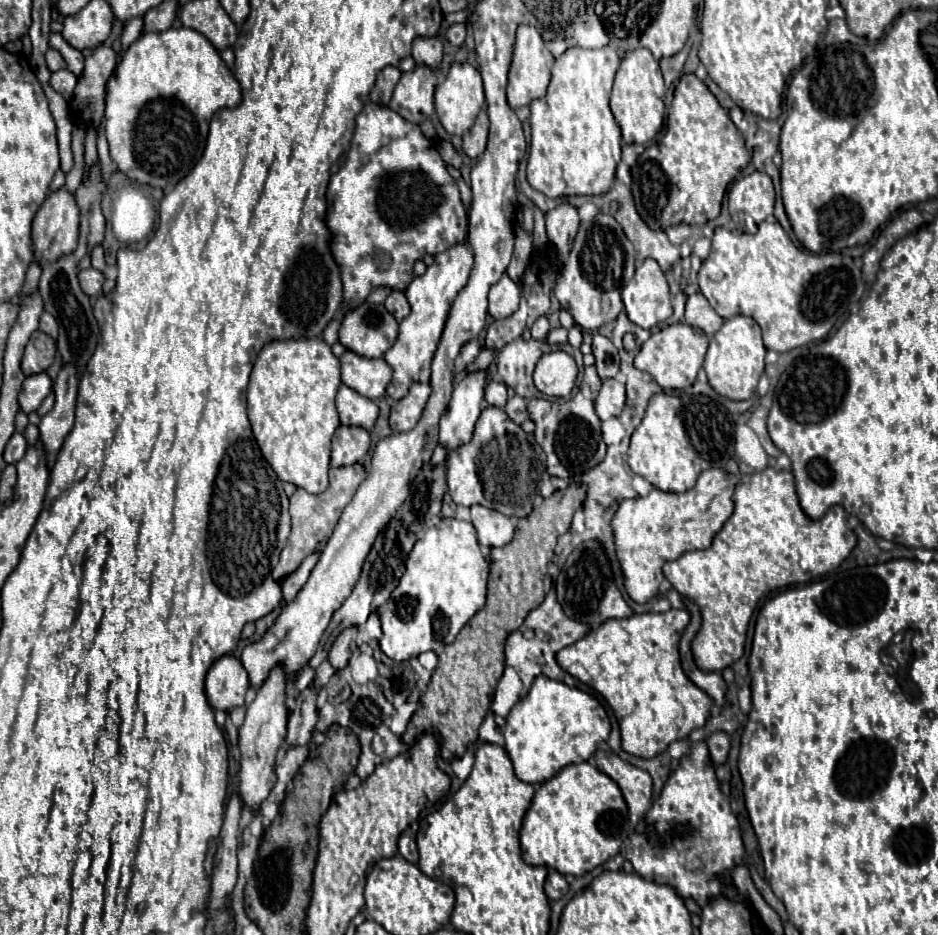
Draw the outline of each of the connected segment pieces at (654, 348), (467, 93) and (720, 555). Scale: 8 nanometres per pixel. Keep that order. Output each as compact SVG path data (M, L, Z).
M672 324L672 326L660 328L642 344L634 360L634 366L638 370L650 372L662 388L682 390L694 384L696 374L702 368L706 350L708 350L708 336L704 332L692 328L690 324Z
M468 62L452 64L444 82L438 84L436 98L434 98L436 114L438 114L438 120L444 126L444 130L452 136L462 136L464 132L468 132L472 128L482 104L484 104L484 86L482 86L480 72L474 66L470 66Z
M772 468L754 472L748 478L748 482L740 482L736 486L732 500L734 500L734 514L714 536L714 542L708 550L686 552L680 558L664 564L664 576L670 580L670 584L682 596L694 600L702 610L702 628L692 640L692 654L696 666L706 672L724 670L744 654L748 622L754 614L754 608L768 592L792 584L806 584L812 578L828 574L830 570L838 568L842 560L846 560L852 548L856 546L856 534L848 528L848 514L844 512L842 506L834 506L820 520L812 520L802 512L792 472L784 470L776 472Z

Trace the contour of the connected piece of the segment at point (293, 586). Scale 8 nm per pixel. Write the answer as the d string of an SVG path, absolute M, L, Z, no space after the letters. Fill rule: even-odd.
M312 552L310 556L304 558L304 562L298 566L298 570L292 572L292 574L284 580L284 584L282 584L282 594L284 594L284 600L286 600L286 602L292 602L292 600L296 598L296 594L302 590L302 586L304 586L306 580L310 578L310 572L314 570L318 558L320 558L320 552Z

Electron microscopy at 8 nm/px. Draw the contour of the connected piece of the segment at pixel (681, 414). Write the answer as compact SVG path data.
M664 392L654 394L648 402L646 414L640 426L634 430L630 448L628 448L628 466L634 474L646 478L652 486L664 492L686 492L696 484L696 478L702 470L708 468L726 468L732 454L732 416L718 402L704 394L682 394L668 396Z

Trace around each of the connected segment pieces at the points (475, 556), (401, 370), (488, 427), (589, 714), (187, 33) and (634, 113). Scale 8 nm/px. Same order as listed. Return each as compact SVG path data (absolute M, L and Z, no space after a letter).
M456 513L451 518L442 518L438 526L432 526L424 532L424 536L414 544L408 560L406 572L400 578L398 586L394 588L390 600L380 608L380 622L382 622L382 638L380 648L382 652L392 658L394 662L416 658L422 652L436 652L440 654L444 646L452 644L462 626L480 610L486 602L486 580L488 580L488 562L480 552L476 540L476 528L470 522L456 520Z
M458 242L458 244L450 246L448 250L436 254L434 264L428 266L426 272L422 276L414 278L412 284L408 286L406 298L412 306L412 312L410 312L408 318L404 318L400 322L400 334L398 334L394 346L384 356L388 366L394 370L392 382L386 388L388 396L392 396L394 400L400 400L402 396L406 396L410 384L428 382L428 378L430 378L430 360L432 360L434 350L440 342L440 336L442 336L442 330L444 330L444 324L446 324L446 318L448 318L450 304L452 304L454 296L466 286L472 262L474 262L474 256L472 256L472 250L468 248L468 244Z
M486 408L476 422L470 444L464 444L448 454L446 480L448 492L457 508L458 504L466 508L480 504L502 510L506 516L530 516L532 502L528 494L528 482L532 452L534 448L521 426L514 424L502 408Z
M538 676L530 692L506 716L506 752L512 758L514 772L522 782L542 784L568 764L592 758L600 742L610 736L610 718L602 704L578 688L570 688L558 680Z
M168 28L164 32L142 34L126 50L120 66L108 82L106 138L110 158L130 180L162 190L174 188L202 158L214 112L222 108L236 108L240 102L242 90L238 80L226 68L218 50L200 32L190 28Z
M638 48L622 60L616 72L610 108L618 126L622 128L622 138L626 144L644 144L660 132L664 122L664 90L666 88L660 66L646 48Z

